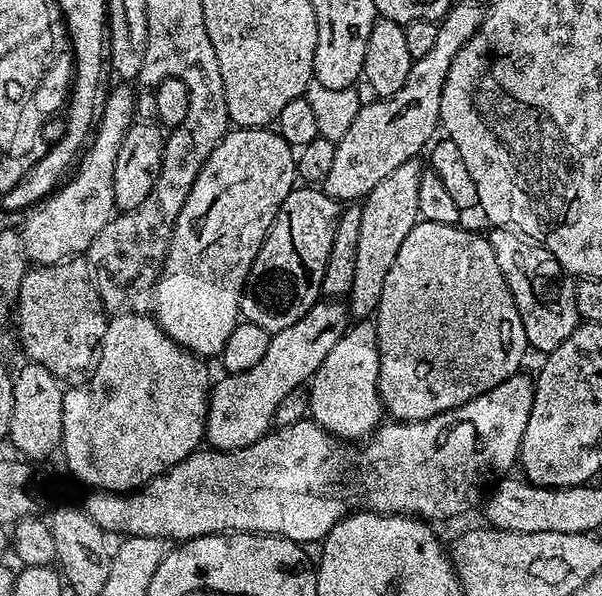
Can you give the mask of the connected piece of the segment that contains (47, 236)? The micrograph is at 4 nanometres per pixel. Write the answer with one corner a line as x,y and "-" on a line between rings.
88,150
81,157
76,171
59,187
50,192
41,204
29,209
26,221
20,225
22,245
26,251
27,261
31,265
59,264
62,260
81,257
92,246
92,238
108,226
108,222
116,215
114,195
112,194
111,164
100,164
102,156
96,156
96,150

